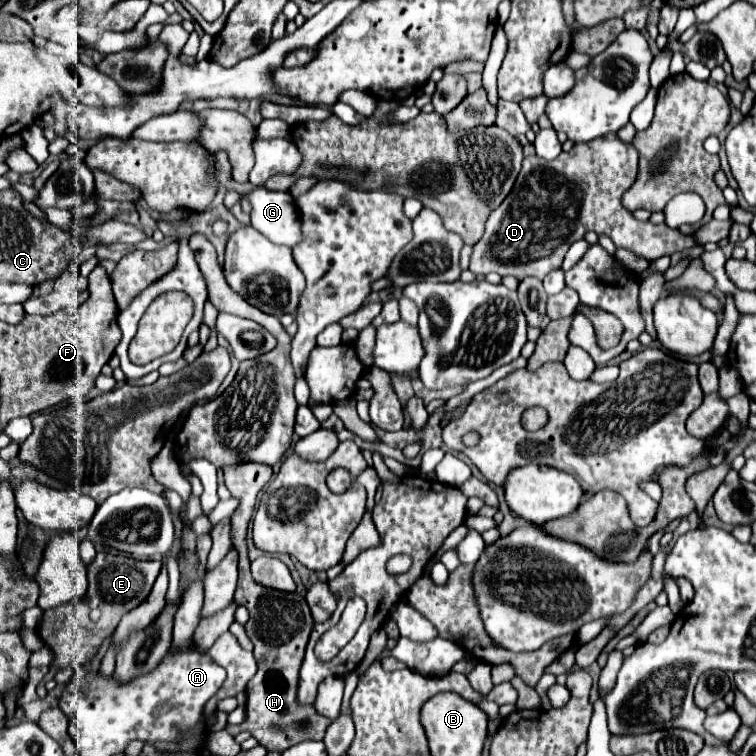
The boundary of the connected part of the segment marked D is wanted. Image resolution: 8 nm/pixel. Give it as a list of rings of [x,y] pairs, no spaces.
[[[614,132],[606,138],[596,138],[586,144],[574,144],[570,152],[562,152],[556,160],[546,162],[538,156],[528,156],[522,164],[522,170],[516,178],[512,192],[506,200],[488,216],[486,232],[480,242],[474,244],[474,252],[470,256],[470,270],[476,276],[486,276],[496,272],[500,276],[514,276],[524,280],[528,276],[544,278],[552,270],[562,266],[562,260],[572,242],[584,238],[586,232],[596,232],[598,236],[608,236],[616,244],[616,248],[630,250],[636,256],[646,260],[658,260],[660,256],[670,256],[678,250],[694,246],[692,236],[684,236],[680,230],[672,230],[666,224],[640,222],[628,212],[620,198],[634,184],[638,172],[638,150],[632,144],[624,144]]]

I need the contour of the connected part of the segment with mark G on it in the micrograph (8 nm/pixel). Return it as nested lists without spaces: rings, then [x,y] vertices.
[[[260,186],[246,196],[252,202],[252,228],[274,244],[288,248],[304,240],[300,214],[290,192],[272,192]]]

